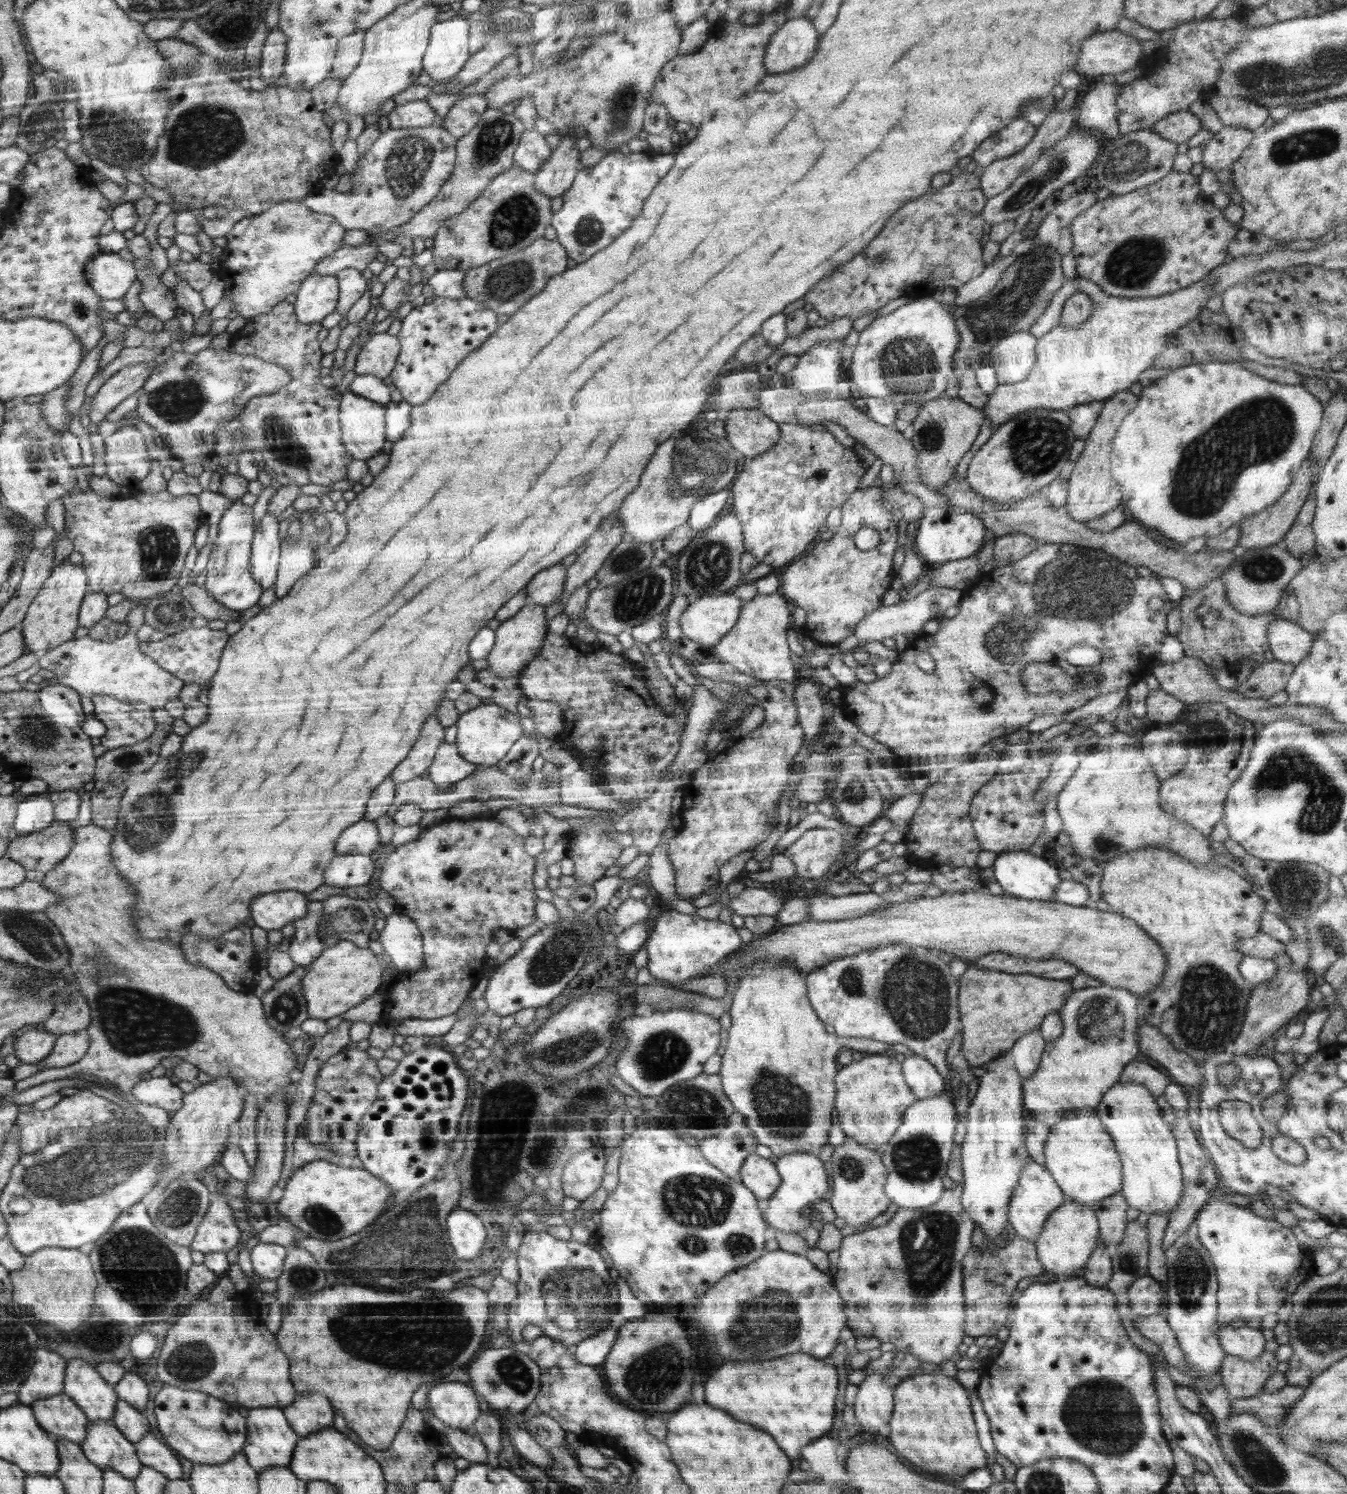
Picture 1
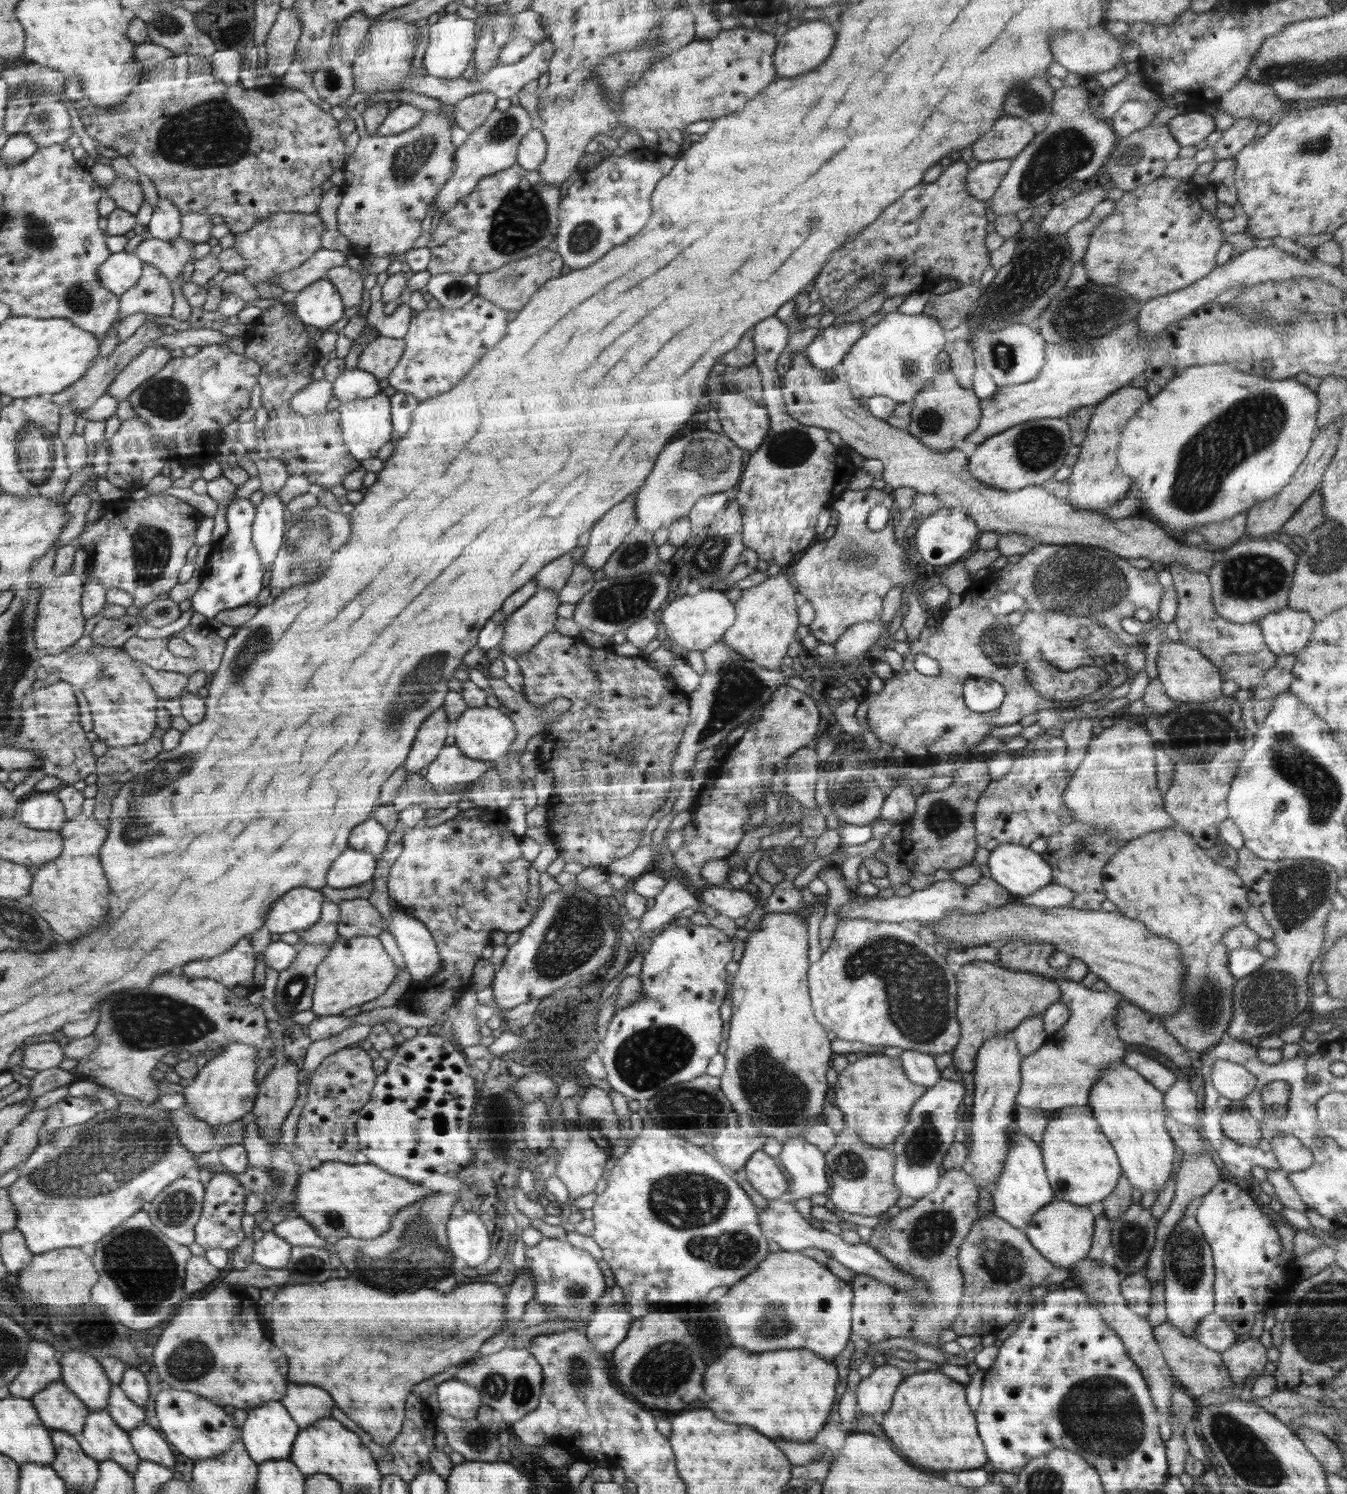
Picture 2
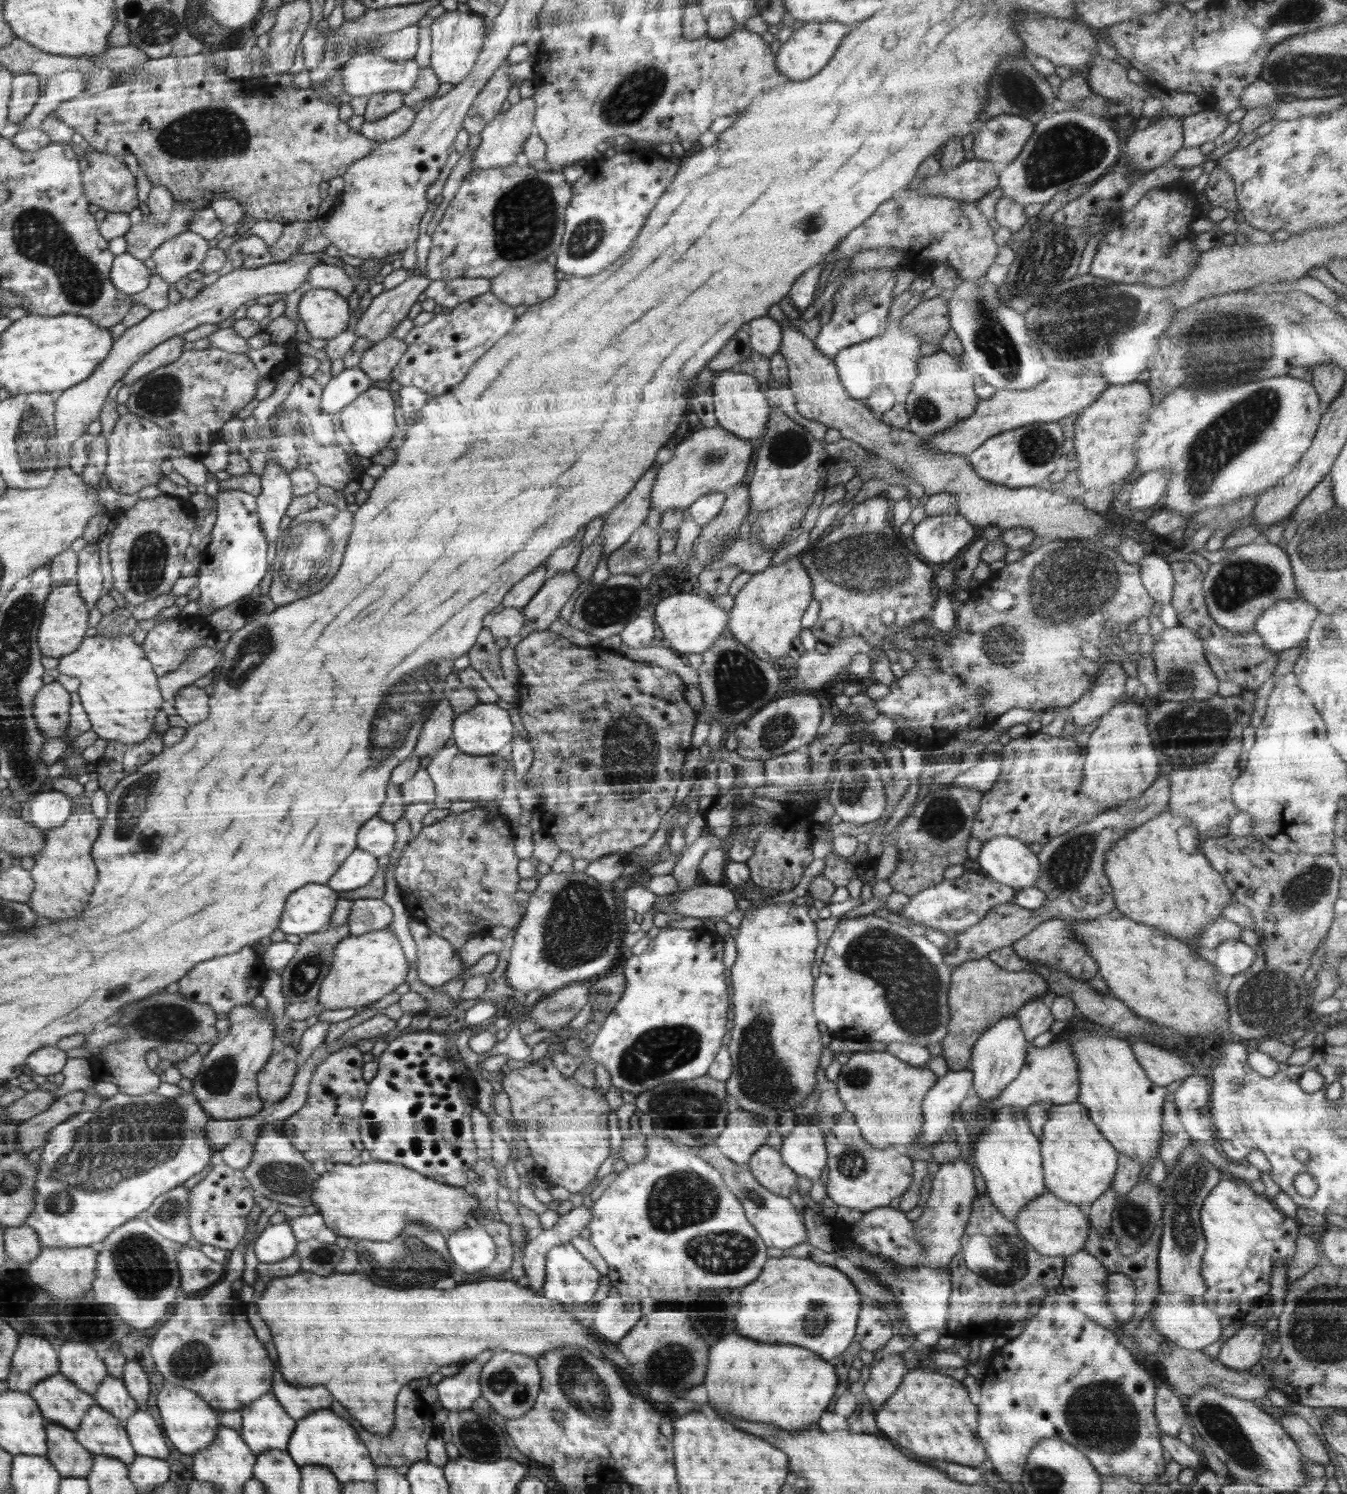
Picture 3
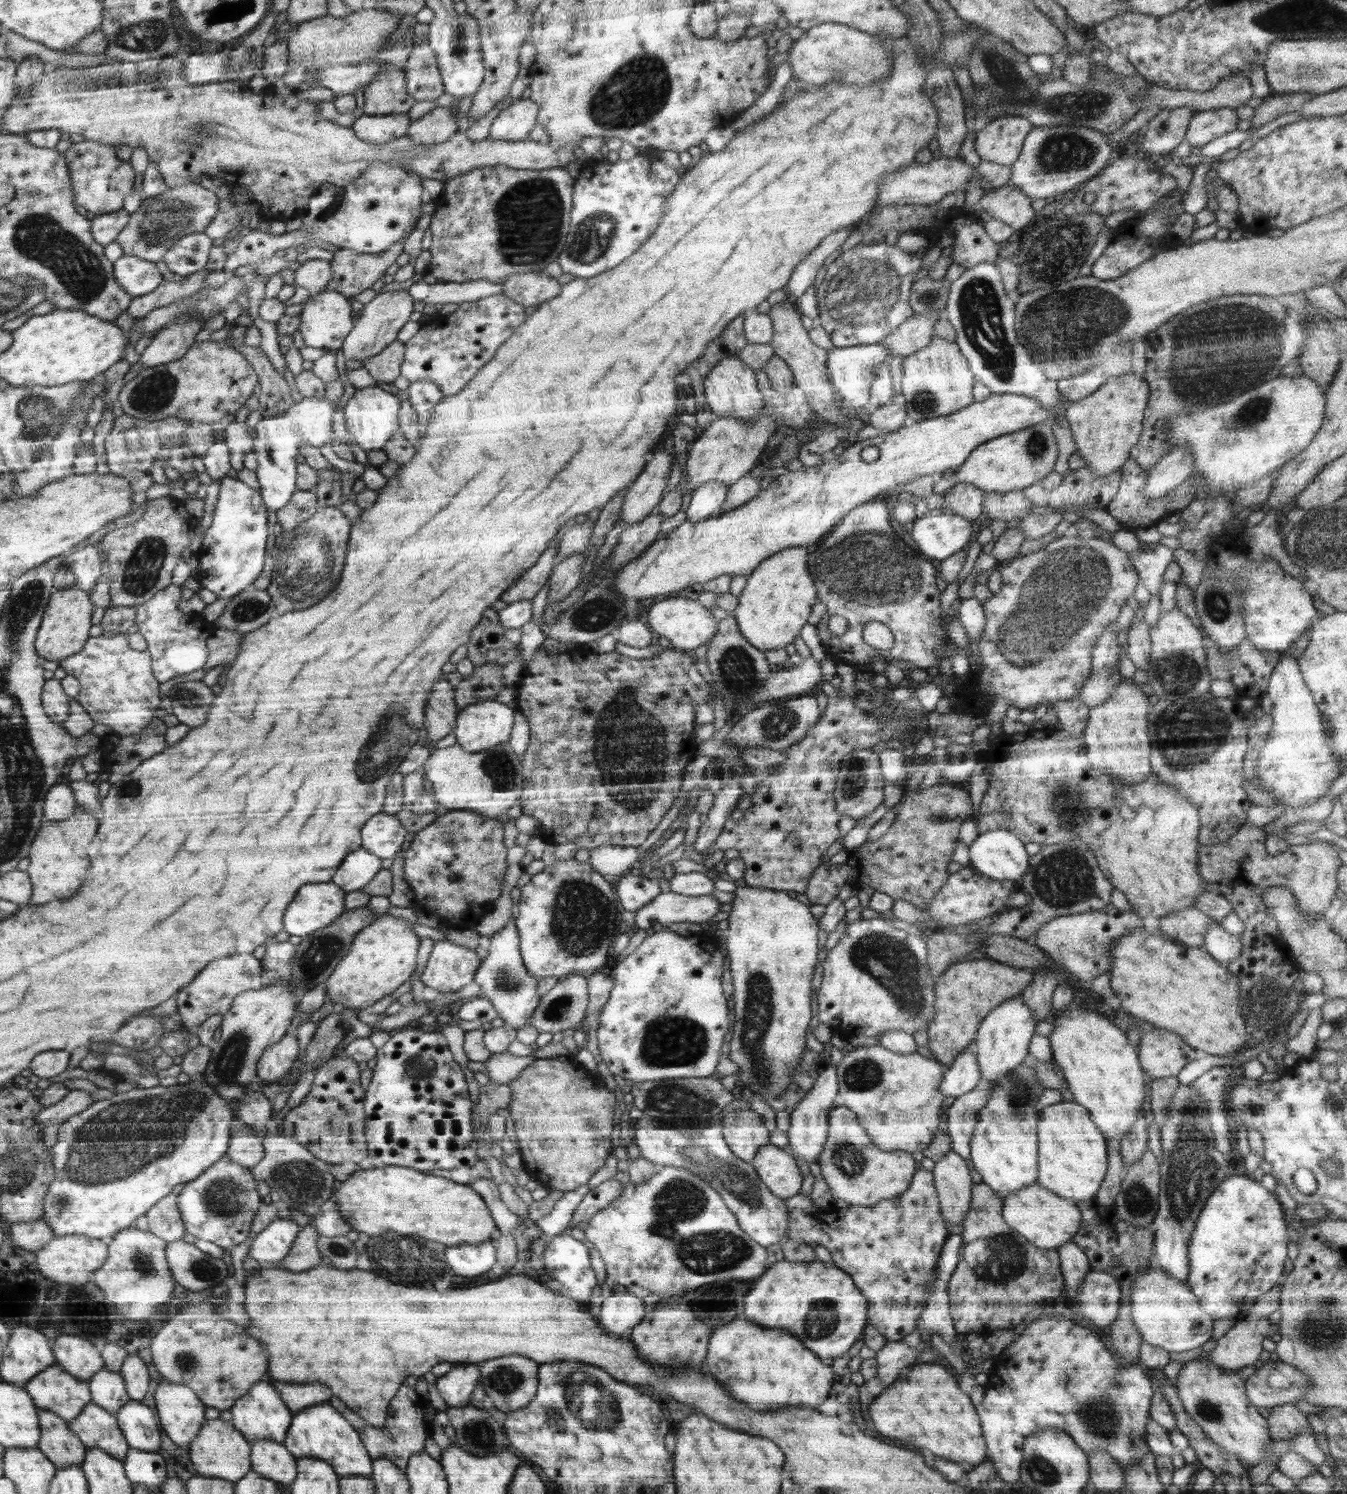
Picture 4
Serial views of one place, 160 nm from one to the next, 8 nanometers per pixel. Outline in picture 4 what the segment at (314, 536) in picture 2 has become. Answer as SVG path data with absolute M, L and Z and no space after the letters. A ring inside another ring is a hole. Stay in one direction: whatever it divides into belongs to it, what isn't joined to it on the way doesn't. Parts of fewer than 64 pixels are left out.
M338 506L318 509L300 526L278 536L283 531L280 524L275 521L273 533L277 536L275 546L278 545L276 570L273 570L271 585L266 589L277 615L310 608L336 588L336 584L340 582L340 572L344 568L348 536L351 536L350 519L340 514Z

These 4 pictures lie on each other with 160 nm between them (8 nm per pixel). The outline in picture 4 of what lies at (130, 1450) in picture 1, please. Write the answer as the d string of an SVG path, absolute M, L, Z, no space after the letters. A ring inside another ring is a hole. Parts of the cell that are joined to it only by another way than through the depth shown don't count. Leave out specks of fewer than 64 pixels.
M90 1402L82 1414L68 1423L88 1448L101 1448L121 1461L125 1459L131 1445L119 1427L118 1418L103 1406Z

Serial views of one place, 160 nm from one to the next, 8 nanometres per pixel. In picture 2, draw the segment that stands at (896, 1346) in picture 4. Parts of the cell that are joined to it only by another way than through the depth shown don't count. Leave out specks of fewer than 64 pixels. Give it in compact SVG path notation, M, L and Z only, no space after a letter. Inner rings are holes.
M890 1364L875 1368L872 1374L863 1377L856 1390L858 1414L872 1416L876 1418L876 1422L880 1422L882 1414L890 1408L898 1384L905 1377L900 1368Z

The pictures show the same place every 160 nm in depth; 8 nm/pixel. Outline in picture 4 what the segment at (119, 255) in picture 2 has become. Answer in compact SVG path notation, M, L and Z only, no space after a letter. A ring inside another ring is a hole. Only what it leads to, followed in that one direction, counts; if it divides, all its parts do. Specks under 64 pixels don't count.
M128 254L116 261L114 274L118 284L134 298L154 291L162 282L155 263Z

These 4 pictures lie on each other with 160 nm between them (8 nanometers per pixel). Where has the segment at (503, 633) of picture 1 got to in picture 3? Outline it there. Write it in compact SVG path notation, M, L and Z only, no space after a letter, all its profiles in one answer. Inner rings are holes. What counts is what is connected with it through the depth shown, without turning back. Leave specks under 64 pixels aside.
M572 570L550 576L527 607L522 608L524 627L534 632L546 631L561 617L561 610L579 587L578 575Z

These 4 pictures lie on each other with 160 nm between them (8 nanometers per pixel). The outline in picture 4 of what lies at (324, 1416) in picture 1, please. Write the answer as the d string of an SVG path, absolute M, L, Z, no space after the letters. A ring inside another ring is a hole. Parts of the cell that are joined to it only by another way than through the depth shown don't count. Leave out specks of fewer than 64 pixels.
M272 1382L280 1388L280 1396L288 1400L288 1408L293 1414L300 1410L326 1402L332 1396L332 1390L324 1384L286 1384L286 1382Z

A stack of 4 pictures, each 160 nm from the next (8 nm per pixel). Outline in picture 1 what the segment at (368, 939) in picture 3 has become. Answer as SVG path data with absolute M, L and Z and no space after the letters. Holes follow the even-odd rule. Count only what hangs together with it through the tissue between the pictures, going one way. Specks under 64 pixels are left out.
M341 940L334 946L325 948L320 956L310 963L308 972L303 976L301 982L303 995L307 1000L308 1016L326 1021L326 1018L348 1012L350 1008L358 1006L360 1002L370 998L378 990L378 986L382 982L382 972L384 972L384 966L380 964L376 953L372 952L370 947L359 948L352 941Z

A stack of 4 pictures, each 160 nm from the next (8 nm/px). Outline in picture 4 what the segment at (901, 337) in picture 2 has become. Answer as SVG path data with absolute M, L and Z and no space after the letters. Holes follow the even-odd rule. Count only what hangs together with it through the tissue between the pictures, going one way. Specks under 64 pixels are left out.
M882 342L860 344L855 347L842 347L829 349L827 353L826 368L830 375L830 382L835 392L840 395L842 411L848 413L858 412L867 406L869 388L877 373L875 368L884 362L889 362L889 350Z

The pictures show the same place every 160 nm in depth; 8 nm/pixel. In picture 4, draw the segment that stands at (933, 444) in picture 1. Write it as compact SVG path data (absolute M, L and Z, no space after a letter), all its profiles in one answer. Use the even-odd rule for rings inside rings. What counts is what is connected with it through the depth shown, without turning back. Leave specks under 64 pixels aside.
M935 336L928 346L905 357L902 366L901 387L907 413L906 426L954 414L974 403L974 376L967 358L964 358L955 342Z

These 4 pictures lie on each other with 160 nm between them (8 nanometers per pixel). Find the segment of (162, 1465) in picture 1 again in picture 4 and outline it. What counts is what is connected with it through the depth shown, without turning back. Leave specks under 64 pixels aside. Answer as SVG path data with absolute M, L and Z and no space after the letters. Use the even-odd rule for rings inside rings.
M130 1399L114 1415L118 1418L119 1427L132 1448L155 1452L161 1445L160 1437L163 1431L158 1418L148 1406Z

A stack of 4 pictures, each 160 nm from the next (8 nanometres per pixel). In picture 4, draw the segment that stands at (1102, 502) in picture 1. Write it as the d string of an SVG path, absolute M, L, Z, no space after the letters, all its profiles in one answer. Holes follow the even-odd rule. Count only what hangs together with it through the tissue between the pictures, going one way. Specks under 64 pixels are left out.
M1134 373L1105 378L1103 385L1086 398L1073 402L1064 417L1068 420L1077 451L1086 459L1095 475L1110 474L1121 469L1133 457L1134 446L1142 434L1143 422L1148 416L1147 402L1150 387Z

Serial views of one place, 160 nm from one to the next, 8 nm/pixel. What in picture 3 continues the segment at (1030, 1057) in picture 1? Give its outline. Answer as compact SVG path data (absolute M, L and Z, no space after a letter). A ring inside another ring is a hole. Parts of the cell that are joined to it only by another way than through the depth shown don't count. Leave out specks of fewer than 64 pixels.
M1044 996L1025 1002L1016 1014L1029 1044L1041 1032L1048 1031L1055 1020L1051 1008L1046 1006L1043 1000Z

